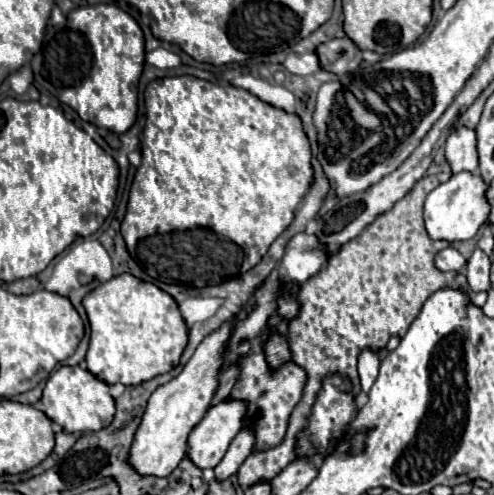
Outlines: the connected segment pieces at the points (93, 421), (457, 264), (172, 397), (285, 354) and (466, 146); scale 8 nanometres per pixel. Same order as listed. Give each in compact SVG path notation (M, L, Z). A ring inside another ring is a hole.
M59 366L43 388L43 412L67 432L93 432L111 424L115 416L115 402L109 394L109 386L97 380L89 370L81 366Z
M443 248L437 256L435 256L435 266L441 270L441 272L457 272L457 270L463 270L467 264L467 260L453 248Z
M225 322L217 332L209 334L195 350L195 354L189 358L189 362L183 366L181 374L175 376L171 382L159 386L143 412L141 424L135 432L127 464L135 470L139 476L157 476L165 478L169 476L179 462L185 458L187 450L187 438L195 424L205 416L209 402L217 390L217 380L223 366L223 348L231 334L231 322Z
M277 332L273 334L267 344L265 344L265 356L267 356L267 362L277 368L281 366L283 362L291 360L291 352L289 352L289 344L287 344L287 336Z
M457 128L449 134L445 144L445 160L453 174L477 170L477 138L471 128Z

